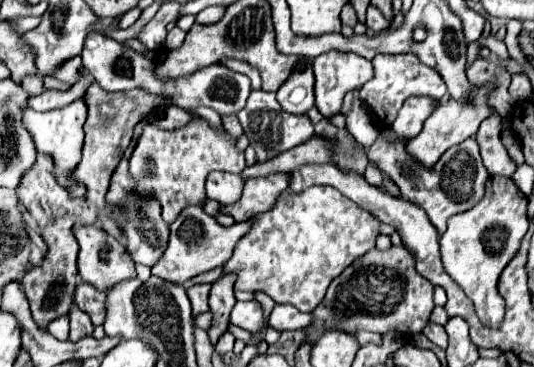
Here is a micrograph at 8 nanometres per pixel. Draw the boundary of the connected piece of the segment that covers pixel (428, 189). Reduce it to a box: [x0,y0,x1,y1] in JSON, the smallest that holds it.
[367,131,489,235]

